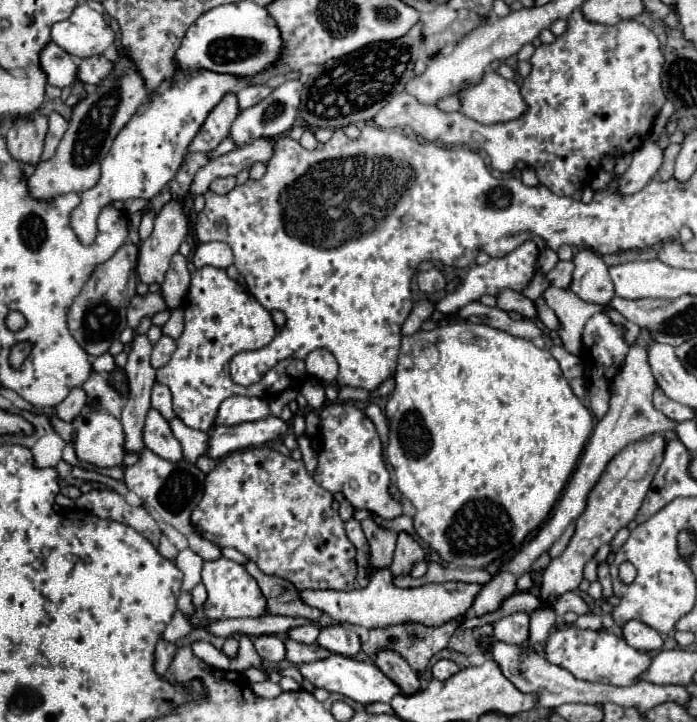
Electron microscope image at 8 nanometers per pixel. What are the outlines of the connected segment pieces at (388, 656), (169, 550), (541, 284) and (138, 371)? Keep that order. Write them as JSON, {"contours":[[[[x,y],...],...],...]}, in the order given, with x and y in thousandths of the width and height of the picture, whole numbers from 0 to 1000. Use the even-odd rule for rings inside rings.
{"contours":[[[[544,899],[541,910],[538,910],[538,921],[561,940],[567,943],[581,963],[598,960],[604,954],[601,946],[601,935],[584,921],[584,916],[578,910],[572,910],[572,904],[561,902],[561,899]]],[[[231,741],[231,752],[228,752],[225,760],[228,760],[228,766],[231,766],[234,771],[240,771],[240,774],[251,774],[254,766],[257,766],[254,758],[251,758],[251,755],[237,744],[237,741]]],[[[770,378],[768,386],[759,392],[759,398],[750,400],[750,409],[768,417],[768,414],[773,414],[773,411],[779,409],[779,403],[782,403],[785,398],[788,398],[788,389],[782,386],[782,381],[779,381],[779,378]]],[[[194,464],[188,472],[188,486],[182,494],[182,506],[179,506],[179,517],[185,525],[185,553],[176,564],[176,578],[174,578],[174,589],[176,589],[176,600],[179,600],[179,627],[202,627],[208,622],[205,616],[205,586],[208,586],[208,575],[217,566],[214,550],[217,550],[217,539],[222,533],[222,511],[214,503],[217,494],[217,483],[220,478],[214,475],[211,464]]]]}

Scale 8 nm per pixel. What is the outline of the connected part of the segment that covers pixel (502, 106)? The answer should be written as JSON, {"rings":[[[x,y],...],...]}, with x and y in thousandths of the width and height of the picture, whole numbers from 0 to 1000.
{"rings":[[[702,98],[687,118],[664,123],[656,132],[661,137],[661,157],[693,173],[745,165],[756,154],[745,123],[739,112],[727,112],[716,101]]]}

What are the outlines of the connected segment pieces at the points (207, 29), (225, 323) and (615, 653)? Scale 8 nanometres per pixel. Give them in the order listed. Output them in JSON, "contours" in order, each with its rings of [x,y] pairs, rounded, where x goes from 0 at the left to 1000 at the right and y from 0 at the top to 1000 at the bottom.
{"contours":[[[[340,1],[340,4],[326,4],[326,7],[314,7],[297,18],[291,18],[265,46],[257,68],[251,71],[251,90],[254,96],[297,96],[306,101],[326,101],[334,107],[343,107],[349,112],[357,112],[374,101],[380,101],[383,96],[389,96],[389,90],[395,90],[395,84],[400,84],[400,73],[406,71],[406,54],[400,46],[400,37],[395,35],[395,26],[389,24],[389,18],[383,18],[380,10],[366,7],[363,1]]],[[[291,370],[274,381],[274,398],[265,414],[265,456],[254,470],[254,486],[245,500],[225,514],[225,528],[240,533],[248,547],[251,575],[274,594],[300,597],[308,589],[311,566],[317,555],[334,547],[360,547],[392,553],[415,536],[429,536],[440,522],[438,503],[429,497],[406,497],[380,522],[357,536],[337,533],[329,519],[329,500],[334,492],[354,483],[374,483],[392,467],[397,456],[389,434],[360,411],[352,398],[331,386],[323,373]]],[[[828,868],[793,874],[782,896],[782,913],[793,921],[819,929],[828,940],[891,952],[908,949],[917,940],[917,935],[925,932],[934,921],[934,907],[908,899],[905,893],[897,891],[894,882],[879,880],[874,874],[848,874],[848,871],[836,874]]]]}

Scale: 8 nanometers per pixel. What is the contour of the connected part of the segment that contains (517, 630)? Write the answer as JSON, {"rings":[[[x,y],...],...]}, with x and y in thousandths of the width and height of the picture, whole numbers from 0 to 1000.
{"rings":[[[736,849],[707,863],[707,882],[722,891],[750,893],[759,885],[759,852]]]}

